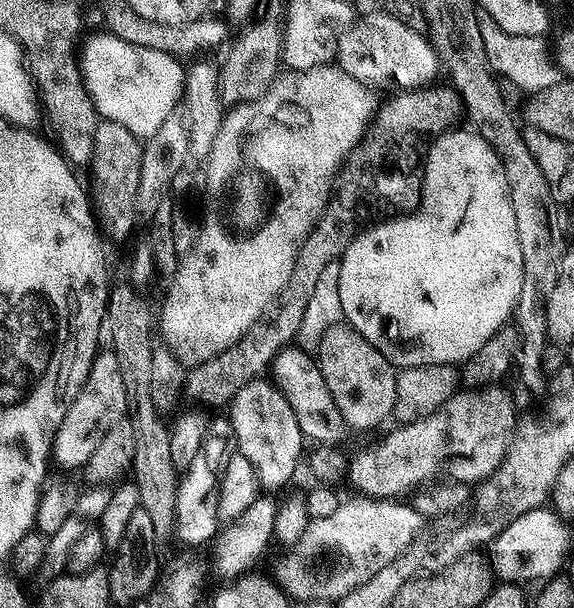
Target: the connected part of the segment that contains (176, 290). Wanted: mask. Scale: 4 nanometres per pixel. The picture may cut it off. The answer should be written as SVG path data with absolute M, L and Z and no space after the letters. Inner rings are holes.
M337 66L314 67L310 71L295 74L293 78L294 84L283 93L282 99L264 97L256 103L239 104L238 107L231 108L223 120L215 144L212 145L210 160L205 162L206 220L201 220L201 231L194 252L172 275L174 285L170 293L170 301L166 305L166 315L170 318L169 344L174 353L187 365L205 363L210 358L222 354L230 346L237 345L237 342L252 329L254 323L262 318L262 314L274 302L280 289L284 289L284 285L288 285L288 277L292 277L292 265L296 253L300 253L300 245L304 245L304 237L308 237L308 233L312 233L320 213L324 213L324 205L330 199L330 190L334 188L334 179L342 168L342 162L346 160L348 153L354 146L360 142L362 134L366 132L367 123L374 118L375 92Z

